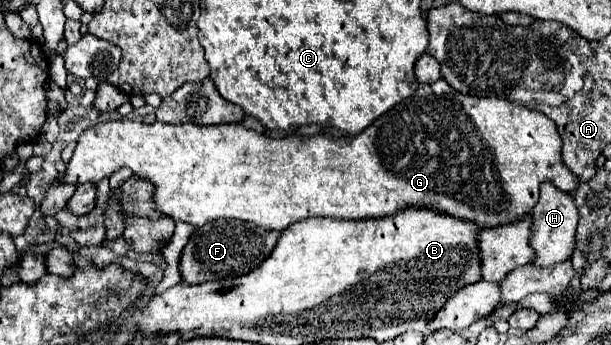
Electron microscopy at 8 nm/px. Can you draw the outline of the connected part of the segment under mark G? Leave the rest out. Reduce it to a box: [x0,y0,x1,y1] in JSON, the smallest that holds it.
[58,79,578,231]

